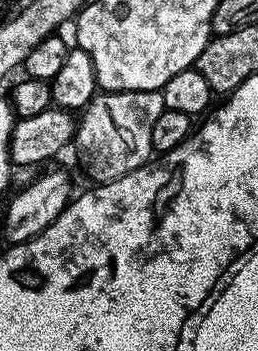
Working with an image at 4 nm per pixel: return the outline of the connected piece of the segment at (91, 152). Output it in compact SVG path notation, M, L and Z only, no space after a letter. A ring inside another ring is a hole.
M160 90L152 92L101 92L84 108L77 120L75 149L81 168L94 185L115 182L123 174L142 168L154 155L151 130L163 114L165 99Z

